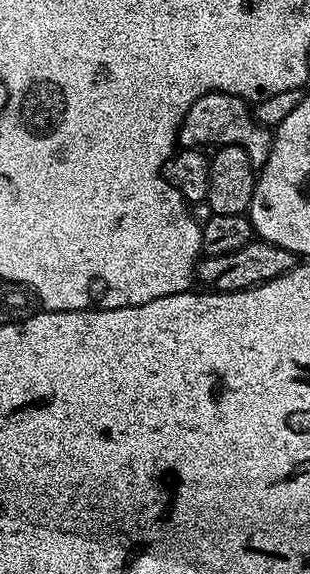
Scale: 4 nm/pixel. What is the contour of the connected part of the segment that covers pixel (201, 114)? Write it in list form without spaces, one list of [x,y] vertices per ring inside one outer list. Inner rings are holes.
[[[209,92],[196,98],[196,102],[192,102],[188,114],[184,114],[182,125],[178,131],[178,144],[182,148],[206,146],[202,144],[240,146],[248,154],[255,170],[261,170],[268,162],[268,154],[273,141],[271,129],[258,122],[251,105],[243,97],[223,92]]]

